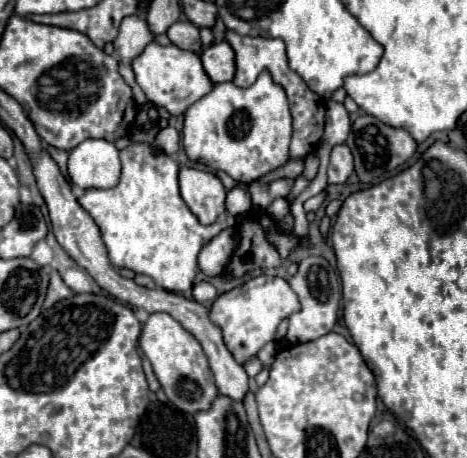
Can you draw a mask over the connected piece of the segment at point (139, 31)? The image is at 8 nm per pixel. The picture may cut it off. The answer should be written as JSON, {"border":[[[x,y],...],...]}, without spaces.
{"border":[[[133,14],[133,16],[125,16],[121,20],[113,46],[123,62],[131,62],[135,56],[139,56],[143,52],[143,48],[149,42],[153,42],[153,34],[151,34],[145,18]]]}

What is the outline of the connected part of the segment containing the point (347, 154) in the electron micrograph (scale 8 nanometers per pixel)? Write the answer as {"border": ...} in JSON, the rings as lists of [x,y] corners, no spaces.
{"border":[[[337,144],[331,150],[331,162],[327,168],[327,176],[331,184],[343,184],[353,172],[353,156],[347,144]]]}

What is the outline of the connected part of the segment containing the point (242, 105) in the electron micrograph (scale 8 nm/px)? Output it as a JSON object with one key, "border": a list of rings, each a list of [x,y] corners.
{"border":[[[263,70],[257,82],[251,84],[249,88],[239,88],[233,82],[215,84],[209,94],[191,104],[183,120],[183,148],[189,160],[205,164],[209,170],[223,170],[233,180],[249,184],[289,162],[291,132],[293,132],[293,118],[287,94],[279,84],[273,82],[269,70]]]}

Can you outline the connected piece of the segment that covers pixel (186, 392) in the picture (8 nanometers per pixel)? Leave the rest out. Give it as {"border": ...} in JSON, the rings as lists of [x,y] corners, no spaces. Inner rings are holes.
{"border":[[[153,312],[149,320],[143,324],[139,336],[141,352],[149,358],[161,388],[165,390],[171,404],[187,414],[205,412],[217,398],[217,386],[213,380],[213,372],[209,372],[207,356],[199,344],[199,340],[189,334],[173,316],[167,312]]]}

